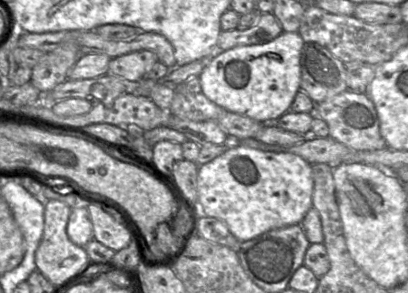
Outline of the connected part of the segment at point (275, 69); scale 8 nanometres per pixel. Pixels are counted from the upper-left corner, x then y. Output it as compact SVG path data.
M283 32L274 40L261 44L238 46L226 51L215 52L198 77L203 94L207 99L230 113L252 118L263 124L276 124L290 107L301 90L301 53L304 41L298 32Z

